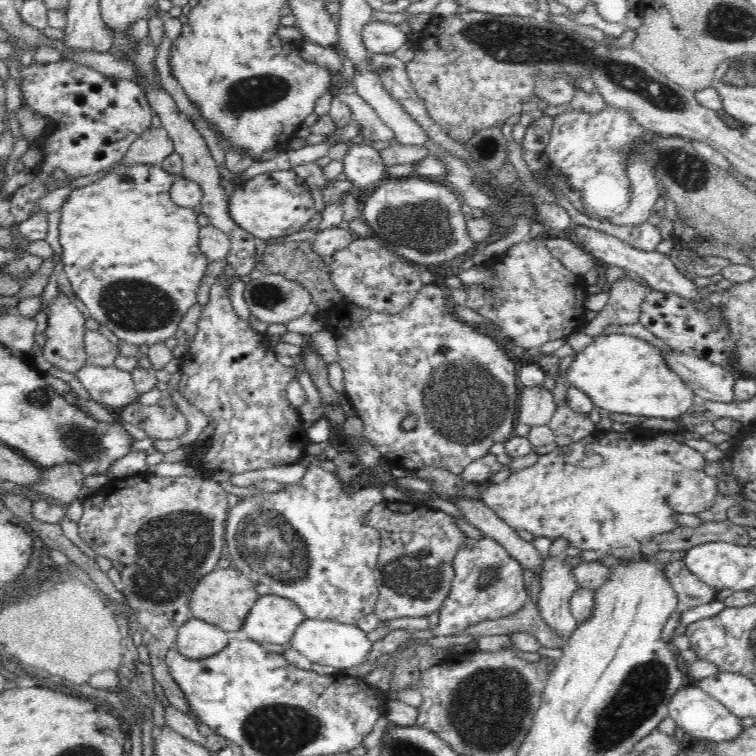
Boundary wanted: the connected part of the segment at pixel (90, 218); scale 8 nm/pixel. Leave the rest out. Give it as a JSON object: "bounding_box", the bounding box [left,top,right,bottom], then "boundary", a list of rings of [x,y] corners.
{"bounding_box":[59,163,208,346],"boundary":[[[120,163],[113,165],[105,178],[99,179],[94,183],[84,184],[83,181],[77,183],[70,197],[64,202],[61,207],[62,217],[59,223],[59,242],[62,246],[62,261],[64,263],[63,278],[67,278],[72,290],[76,296],[82,301],[84,311],[89,318],[94,318],[102,326],[112,330],[114,334],[120,339],[124,340],[126,344],[132,346],[152,346],[152,344],[160,344],[174,338],[174,334],[180,328],[182,318],[186,316],[186,312],[198,304],[198,290],[205,282],[205,274],[208,268],[208,261],[206,255],[200,251],[200,239],[197,215],[193,209],[178,206],[172,201],[170,192],[176,181],[176,176],[165,172],[161,165],[137,165],[126,167]]]}

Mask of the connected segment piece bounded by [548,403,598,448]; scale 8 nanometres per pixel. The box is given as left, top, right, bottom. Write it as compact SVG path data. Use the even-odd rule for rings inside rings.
M568 403L557 406L556 413L548 424L554 433L558 446L566 447L573 442L596 433L597 426L590 420L589 414L580 414L572 409Z

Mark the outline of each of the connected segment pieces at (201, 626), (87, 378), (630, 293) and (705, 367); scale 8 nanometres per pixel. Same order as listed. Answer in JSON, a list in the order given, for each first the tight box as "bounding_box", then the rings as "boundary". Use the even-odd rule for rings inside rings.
[{"bounding_box":[175,616,229,660],"boundary":[[[193,616],[179,629],[175,644],[184,657],[202,660],[225,650],[229,641],[224,630]]]},{"bounding_box":[75,362,139,411],"boundary":[[[87,362],[75,375],[92,400],[115,411],[139,398],[130,372],[122,371],[115,365],[101,367]]]},{"bounding_box":[584,278,648,338],"boundary":[[[635,278],[616,281],[609,290],[609,299],[603,309],[584,326],[585,333],[597,338],[606,326],[636,324],[648,293],[647,286]]]},{"bounding_box":[662,350,734,402],"boundary":[[[678,350],[662,351],[666,365],[680,375],[698,399],[734,402],[734,374],[727,367]]]}]

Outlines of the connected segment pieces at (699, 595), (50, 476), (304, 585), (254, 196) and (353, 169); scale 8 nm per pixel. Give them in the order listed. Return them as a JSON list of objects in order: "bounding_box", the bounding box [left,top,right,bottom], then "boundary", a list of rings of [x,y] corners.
[{"bounding_box":[662,559,718,641],"boundary":[[[682,559],[669,562],[664,566],[664,575],[670,582],[677,596],[677,607],[662,632],[663,641],[673,641],[675,630],[681,626],[680,616],[686,610],[706,604],[716,599],[718,590],[700,581],[698,577],[686,568]]]},{"bounding_box":[26,463,86,508],"boundary":[[[64,463],[50,467],[36,484],[26,487],[57,498],[62,502],[62,506],[68,508],[70,502],[77,498],[84,484],[84,478],[86,475],[80,471],[80,467],[74,463]]]},{"bounding_box":[225,462,386,625],"boundary":[[[318,462],[312,464],[306,469],[305,475],[294,484],[287,484],[283,490],[278,492],[267,492],[244,497],[239,500],[228,512],[227,525],[225,530],[225,544],[228,546],[228,552],[232,556],[232,567],[243,572],[255,585],[256,592],[259,595],[276,595],[282,598],[290,599],[298,605],[308,619],[328,620],[341,624],[356,625],[360,618],[365,618],[375,613],[377,600],[379,597],[379,586],[377,585],[374,569],[380,554],[380,544],[382,539],[378,536],[378,530],[364,523],[366,514],[372,510],[373,506],[386,500],[382,495],[382,488],[363,487],[355,492],[347,492],[347,488],[336,478],[334,472],[323,470]]]},{"bounding_box":[229,170,317,242],"boundary":[[[276,170],[260,174],[236,187],[229,198],[229,214],[242,229],[264,242],[294,234],[308,224],[317,212],[314,197],[307,182],[294,170]]]},{"bounding_box":[342,144,387,198],"boundary":[[[349,144],[342,162],[347,180],[358,187],[361,198],[386,180],[387,167],[381,158],[381,152],[369,144]]]}]

